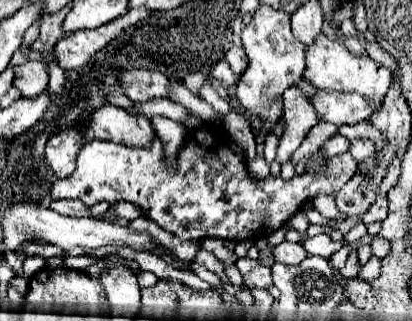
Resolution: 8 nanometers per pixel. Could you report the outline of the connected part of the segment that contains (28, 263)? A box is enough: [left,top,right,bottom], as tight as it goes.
[22,255,44,277]

